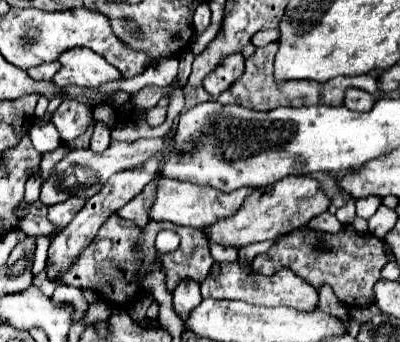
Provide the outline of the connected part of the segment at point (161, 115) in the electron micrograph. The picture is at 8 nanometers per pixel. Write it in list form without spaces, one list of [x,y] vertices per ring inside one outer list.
[[[157,105],[148,110],[146,122],[152,127],[161,125],[166,119],[166,112],[165,107]]]

